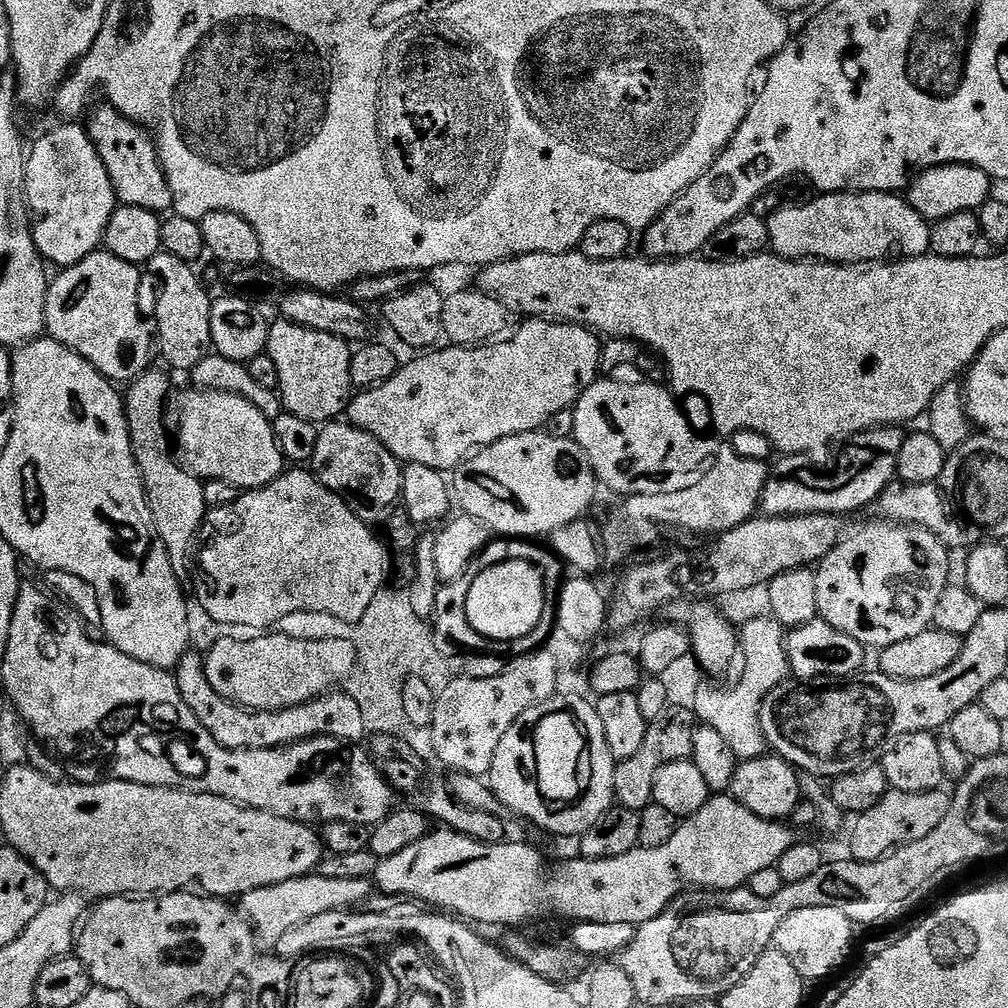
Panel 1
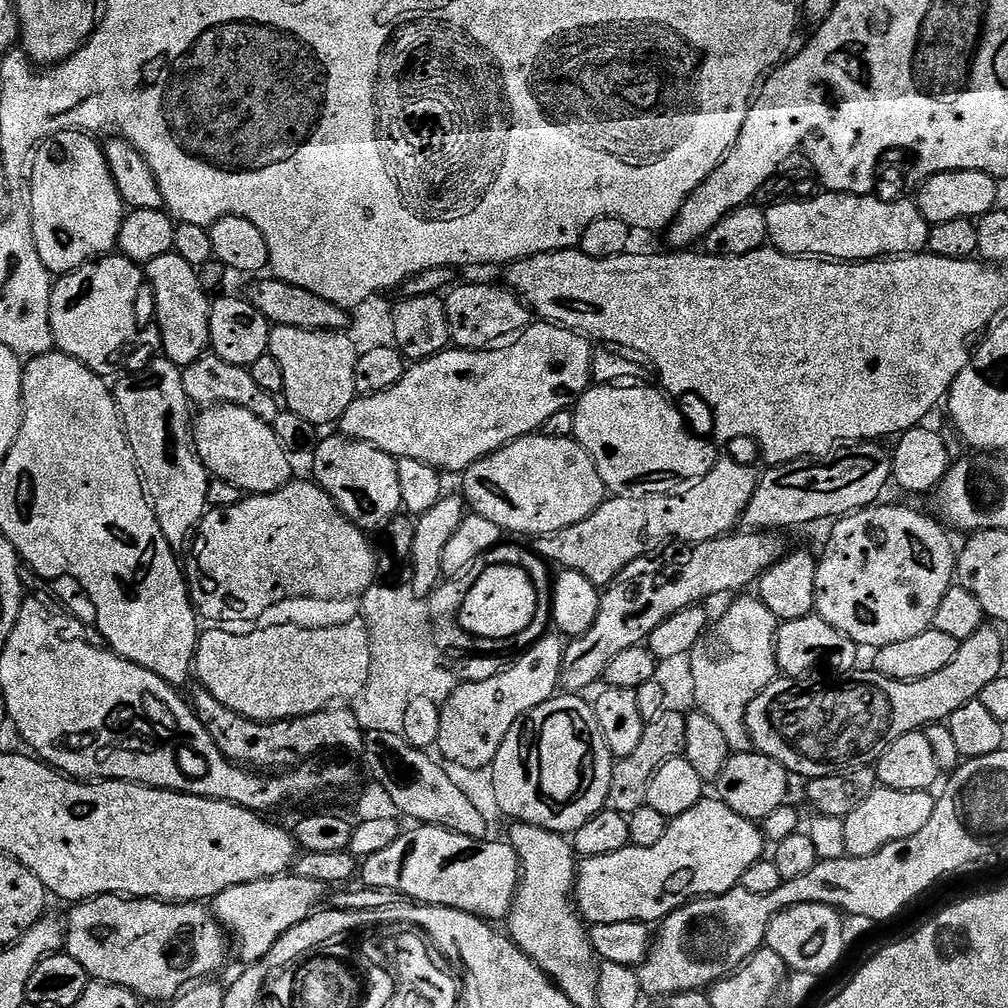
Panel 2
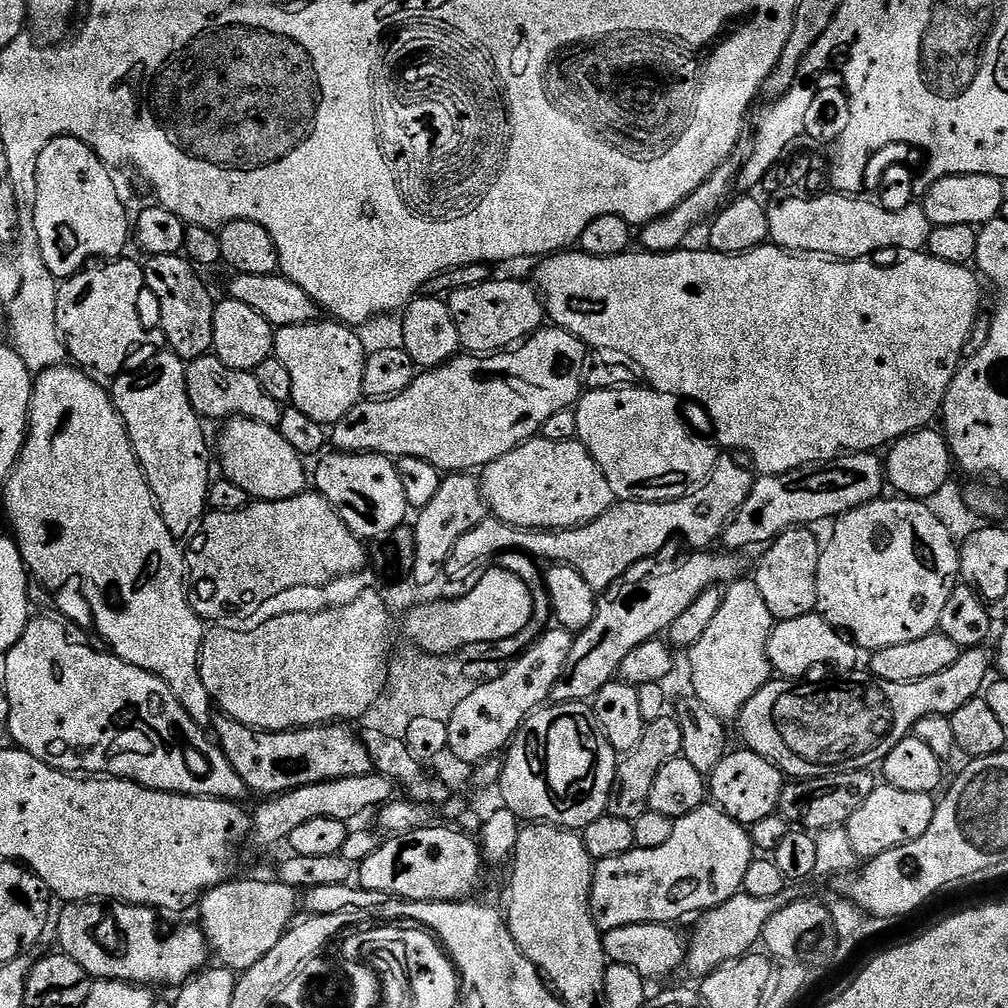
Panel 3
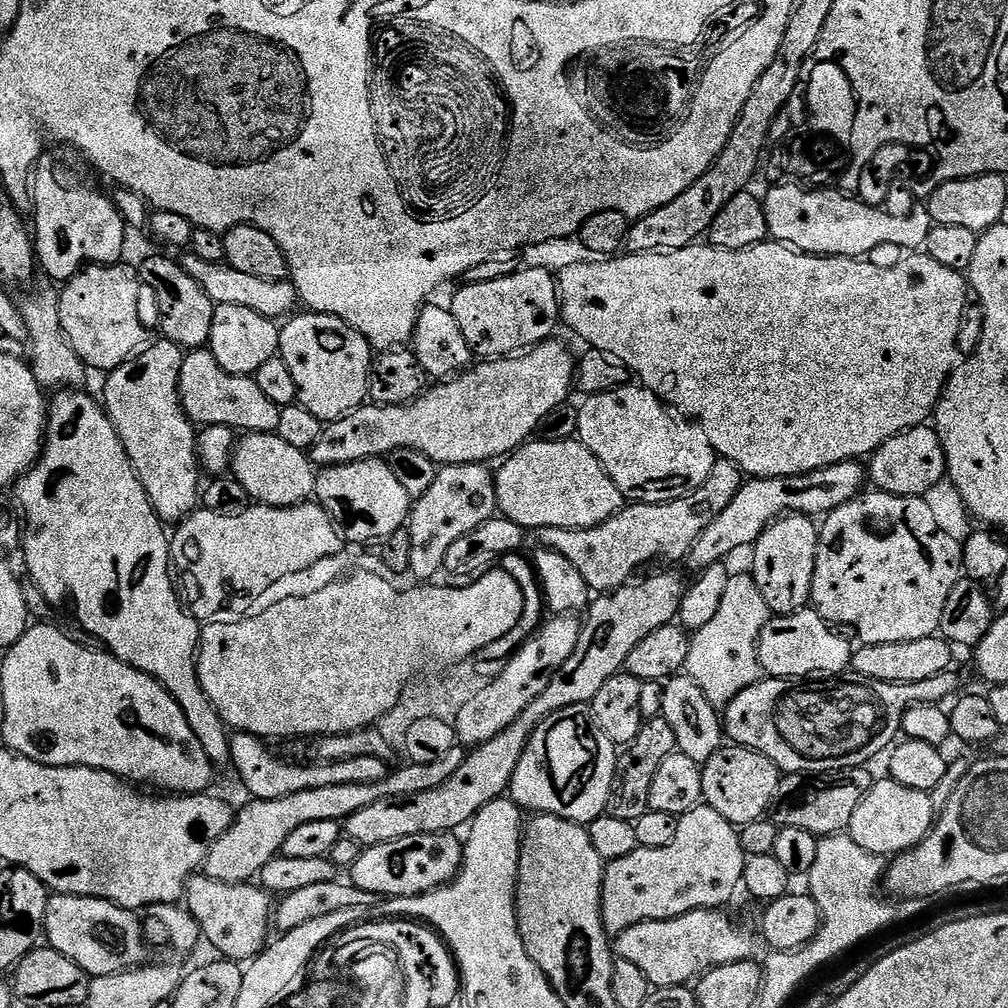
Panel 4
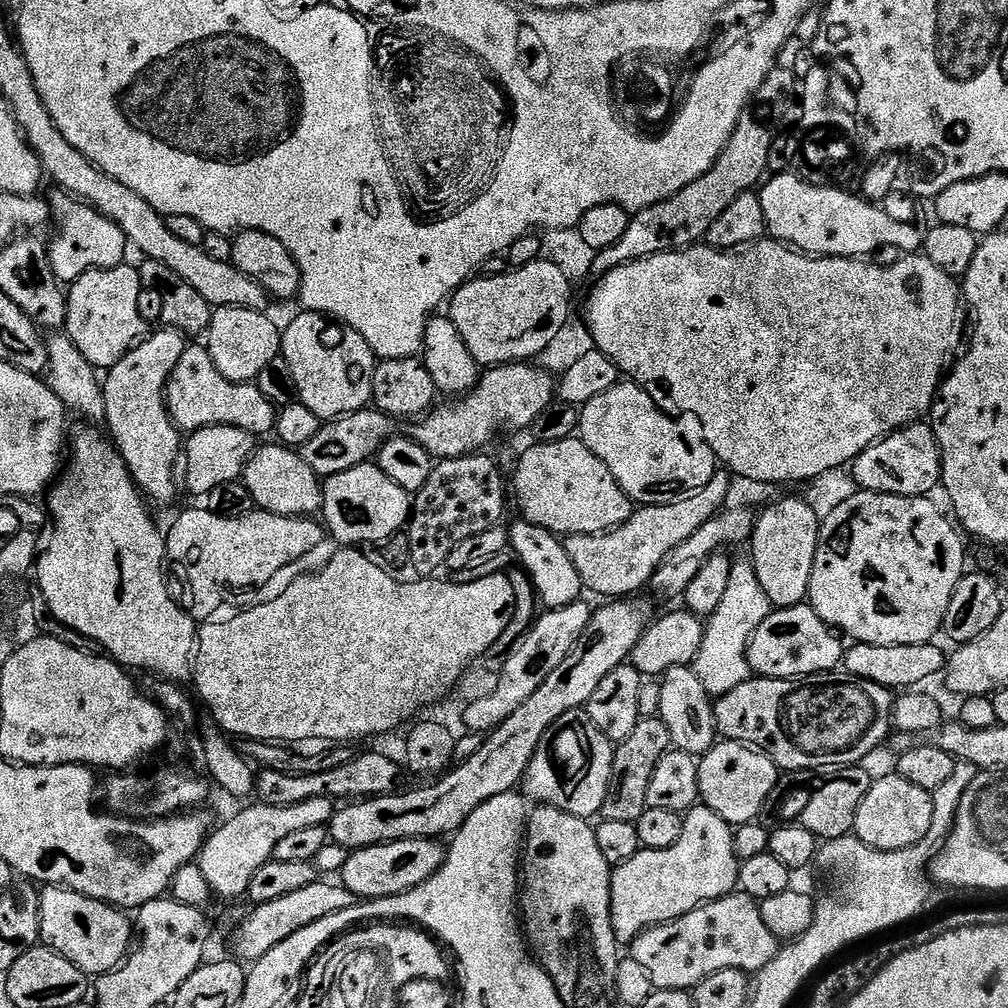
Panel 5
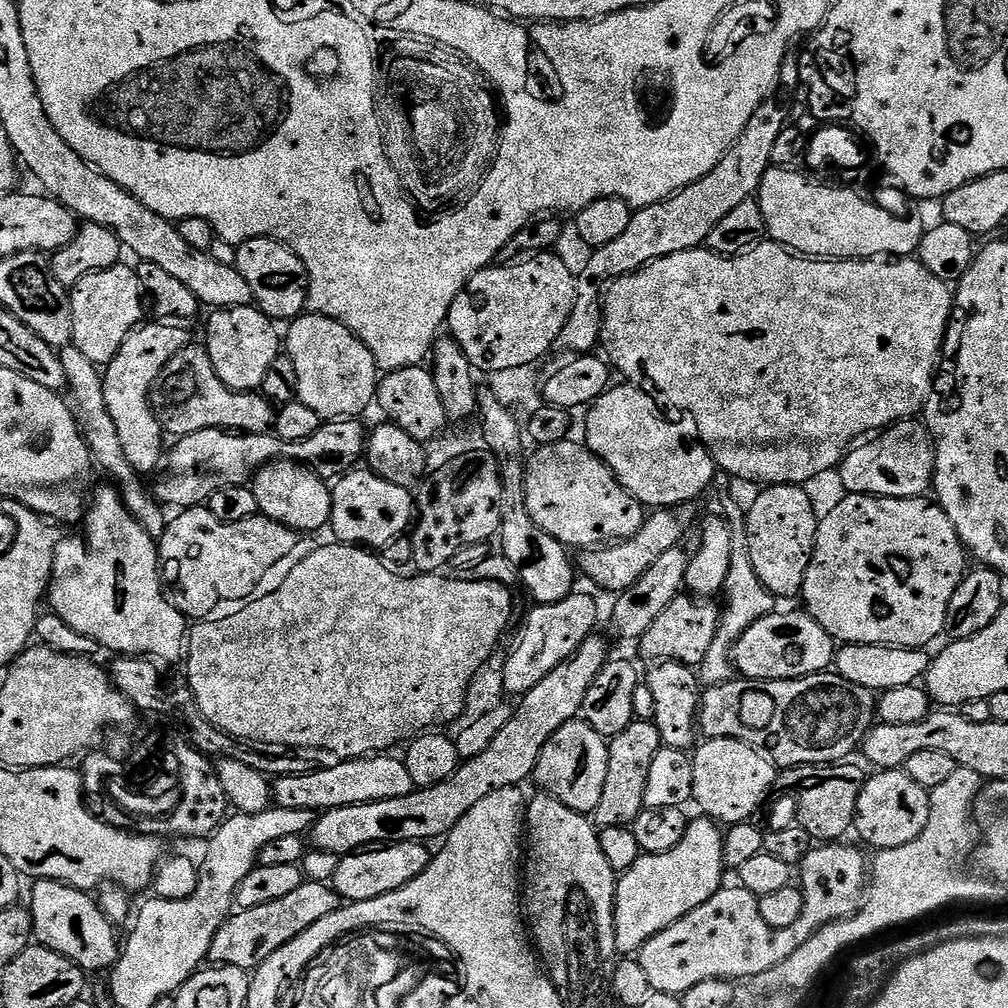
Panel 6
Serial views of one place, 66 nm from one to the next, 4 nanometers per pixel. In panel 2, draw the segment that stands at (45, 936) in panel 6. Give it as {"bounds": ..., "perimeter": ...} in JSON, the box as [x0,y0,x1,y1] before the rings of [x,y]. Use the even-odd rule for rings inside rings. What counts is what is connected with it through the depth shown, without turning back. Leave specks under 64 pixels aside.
{"bounds":[66,896,230,1002],"perimeter":[[[95,896],[92,900],[86,900],[75,905],[76,908],[66,919],[66,952],[73,956],[89,974],[93,981],[106,984],[117,984],[120,988],[128,988],[141,1001],[165,1000],[171,1002],[185,991],[193,982],[203,981],[205,978],[212,978],[216,971],[224,964],[228,952],[230,956],[230,944],[226,939],[226,933],[220,926],[220,921],[216,919],[213,909],[200,902],[169,902],[166,900],[146,900],[143,898],[129,898],[126,896]]]}

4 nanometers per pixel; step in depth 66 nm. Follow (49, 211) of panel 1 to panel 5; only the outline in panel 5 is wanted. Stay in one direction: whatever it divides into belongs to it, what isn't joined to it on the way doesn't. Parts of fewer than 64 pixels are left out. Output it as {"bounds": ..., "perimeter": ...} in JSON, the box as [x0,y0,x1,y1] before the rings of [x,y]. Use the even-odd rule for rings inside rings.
{"bounds":[48,190,130,282],"perimeter":[[[56,190],[53,193],[53,196],[50,196],[50,212],[54,220],[60,223],[60,233],[50,240],[48,257],[57,280],[71,282],[82,274],[86,274],[91,268],[117,268],[118,265],[125,263],[127,256],[124,255],[130,252],[130,245],[124,236],[124,231],[114,221],[106,218],[97,208],[91,208],[89,204],[77,200],[74,196],[69,196],[63,190]]]}

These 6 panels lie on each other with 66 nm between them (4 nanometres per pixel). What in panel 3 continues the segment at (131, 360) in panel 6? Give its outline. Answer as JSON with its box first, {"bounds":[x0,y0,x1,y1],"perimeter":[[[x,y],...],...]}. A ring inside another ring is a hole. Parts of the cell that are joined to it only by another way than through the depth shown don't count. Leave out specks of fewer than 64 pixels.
{"bounds":[110,350,214,538],"perimeter":[[[170,350],[163,351],[150,357],[141,368],[115,377],[110,395],[116,413],[128,428],[134,454],[156,499],[162,522],[166,522],[166,530],[183,538],[199,525],[208,508],[208,486],[214,479],[214,464],[208,461],[210,440],[204,437],[202,418],[194,410],[186,390],[186,362]]]}

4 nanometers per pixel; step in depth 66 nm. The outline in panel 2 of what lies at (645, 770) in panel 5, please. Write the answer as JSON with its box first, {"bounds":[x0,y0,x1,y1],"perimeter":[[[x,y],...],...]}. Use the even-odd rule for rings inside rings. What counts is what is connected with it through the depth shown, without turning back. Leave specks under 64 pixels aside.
{"bounds":[607,710,686,817],"perimeter":[[[665,710],[662,714],[658,714],[658,718],[647,721],[638,747],[627,758],[617,760],[612,765],[607,811],[629,817],[634,814],[634,810],[642,810],[648,799],[650,778],[654,778],[658,766],[662,766],[662,762],[670,762],[670,758],[683,756],[685,750],[686,715],[683,711]]]}

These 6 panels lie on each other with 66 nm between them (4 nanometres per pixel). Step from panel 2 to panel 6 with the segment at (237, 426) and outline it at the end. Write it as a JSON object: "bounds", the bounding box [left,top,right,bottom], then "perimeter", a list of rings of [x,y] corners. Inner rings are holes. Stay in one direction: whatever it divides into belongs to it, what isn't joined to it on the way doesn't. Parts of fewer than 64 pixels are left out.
{"bounds":[250,460,332,534],"perimeter":[[[273,460],[271,464],[256,471],[250,487],[254,498],[258,498],[259,515],[269,516],[270,519],[286,525],[297,534],[316,532],[319,528],[329,527],[332,519],[332,490],[329,481],[323,480],[317,472],[310,470],[305,464],[298,464],[295,460]]]}

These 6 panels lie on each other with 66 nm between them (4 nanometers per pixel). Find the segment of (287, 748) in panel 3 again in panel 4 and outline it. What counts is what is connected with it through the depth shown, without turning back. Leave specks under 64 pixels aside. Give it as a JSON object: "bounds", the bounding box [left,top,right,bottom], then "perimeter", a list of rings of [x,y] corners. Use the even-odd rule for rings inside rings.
{"bounds":[230,732,390,800],"perimeter":[[[236,732],[230,739],[231,767],[236,768],[247,794],[254,800],[277,800],[286,794],[298,794],[298,790],[314,790],[318,786],[346,786],[347,784],[373,784],[387,778],[390,768],[376,757],[355,757],[353,760],[291,764],[275,756],[265,741],[249,732]]]}

